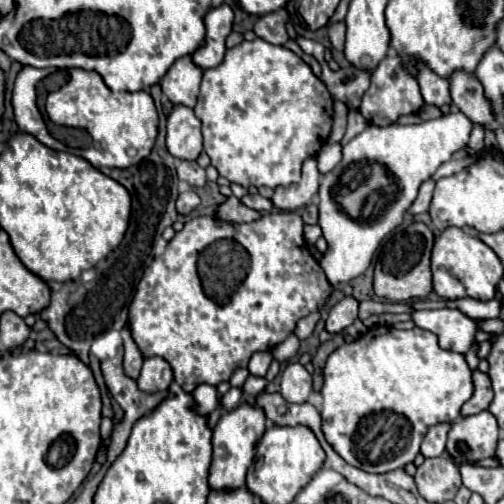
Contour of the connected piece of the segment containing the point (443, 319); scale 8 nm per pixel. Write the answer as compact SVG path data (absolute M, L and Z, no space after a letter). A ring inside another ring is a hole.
M433 309L433 311L415 311L413 323L421 329L427 329L439 337L439 347L455 353L467 353L475 343L477 323L469 319L459 309Z

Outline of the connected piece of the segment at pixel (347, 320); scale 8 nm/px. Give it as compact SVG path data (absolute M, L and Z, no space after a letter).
M343 297L337 305L331 307L329 317L325 321L325 329L329 333L341 333L345 327L349 327L357 319L357 299Z

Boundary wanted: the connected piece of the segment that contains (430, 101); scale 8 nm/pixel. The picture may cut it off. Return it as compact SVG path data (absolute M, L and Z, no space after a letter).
M419 63L417 65L419 73L417 73L417 83L421 87L421 95L425 99L427 105L449 105L451 103L451 95L449 95L449 81L435 75L427 65Z

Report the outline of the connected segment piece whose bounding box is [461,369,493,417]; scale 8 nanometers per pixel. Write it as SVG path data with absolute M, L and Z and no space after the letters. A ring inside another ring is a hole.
M475 369L473 383L475 383L475 391L473 391L471 399L461 409L461 415L465 415L465 417L485 411L489 407L489 403L493 401L493 389L491 389L491 381L489 381L487 373L481 373L479 369Z

